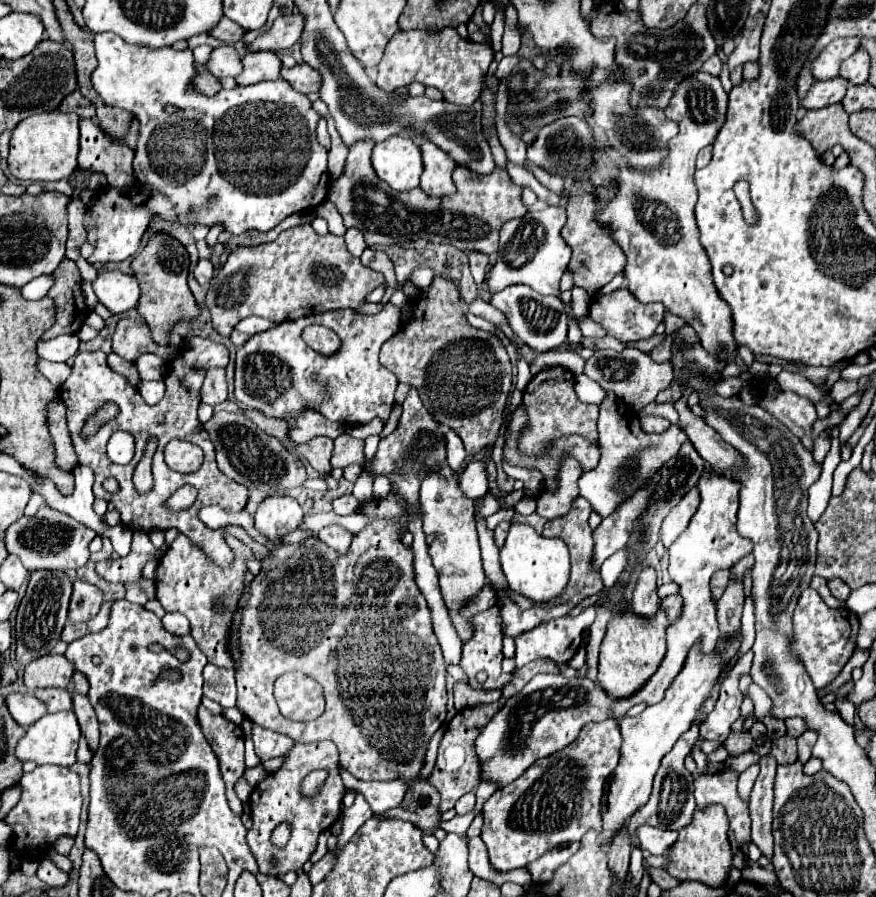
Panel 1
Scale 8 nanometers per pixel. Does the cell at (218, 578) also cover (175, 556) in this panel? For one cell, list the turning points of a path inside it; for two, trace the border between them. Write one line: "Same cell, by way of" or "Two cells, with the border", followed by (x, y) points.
Same cell, by way of (218, 576), (195, 560), (186, 564)

